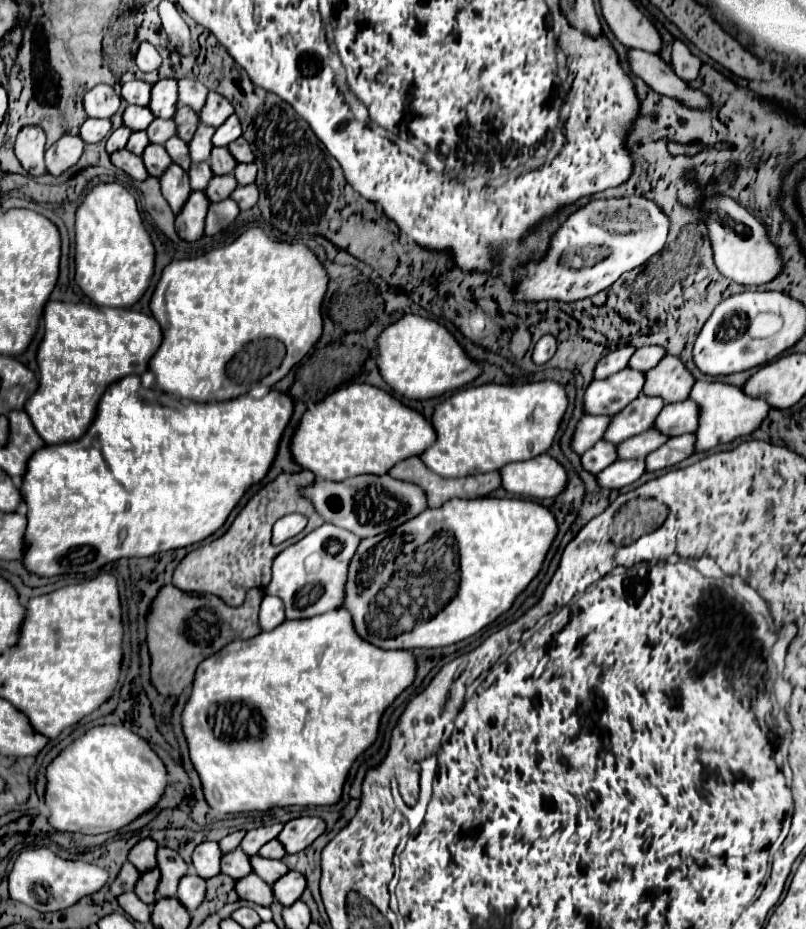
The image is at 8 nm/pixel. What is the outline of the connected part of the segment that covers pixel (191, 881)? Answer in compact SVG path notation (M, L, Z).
M185 874L181 880L179 880L179 886L177 886L177 900L189 910L193 912L205 898L205 880L199 878L197 874Z

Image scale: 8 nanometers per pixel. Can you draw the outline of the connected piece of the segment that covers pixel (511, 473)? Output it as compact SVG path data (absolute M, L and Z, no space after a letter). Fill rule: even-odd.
M539 454L523 462L511 462L499 470L501 488L517 496L553 498L567 484L565 468L549 454Z

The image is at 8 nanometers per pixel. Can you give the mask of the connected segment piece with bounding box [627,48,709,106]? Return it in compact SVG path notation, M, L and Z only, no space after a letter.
M627 50L627 62L631 74L641 78L657 94L677 98L689 106L707 106L709 98L699 90L693 90L689 84L681 82L669 64L659 54L649 54L645 50Z

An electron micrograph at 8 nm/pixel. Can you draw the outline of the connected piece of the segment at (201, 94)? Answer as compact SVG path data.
M183 78L177 84L179 84L179 106L189 106L195 112L199 112L201 106L205 104L209 90L199 80Z

